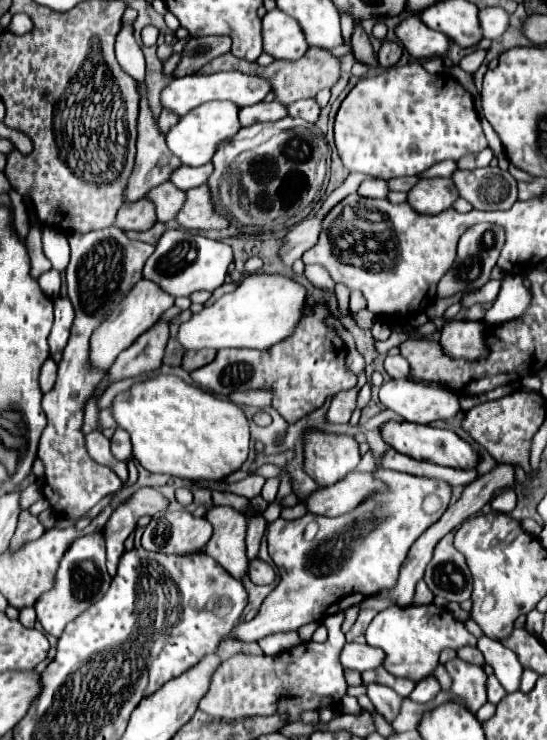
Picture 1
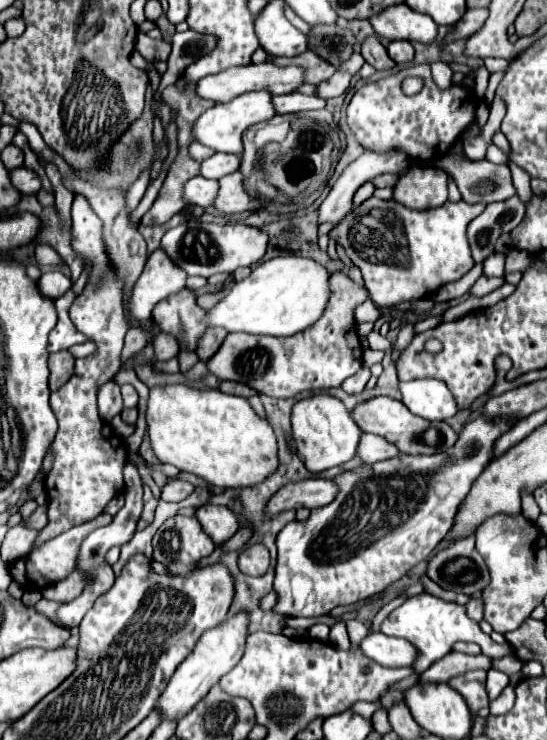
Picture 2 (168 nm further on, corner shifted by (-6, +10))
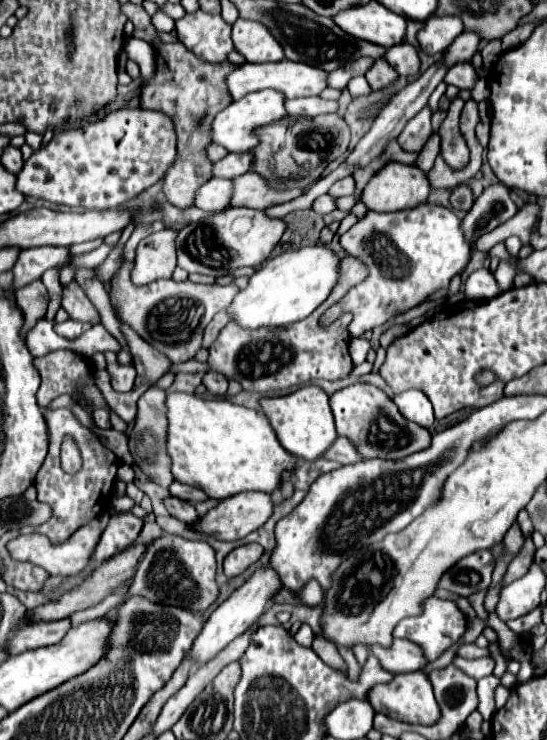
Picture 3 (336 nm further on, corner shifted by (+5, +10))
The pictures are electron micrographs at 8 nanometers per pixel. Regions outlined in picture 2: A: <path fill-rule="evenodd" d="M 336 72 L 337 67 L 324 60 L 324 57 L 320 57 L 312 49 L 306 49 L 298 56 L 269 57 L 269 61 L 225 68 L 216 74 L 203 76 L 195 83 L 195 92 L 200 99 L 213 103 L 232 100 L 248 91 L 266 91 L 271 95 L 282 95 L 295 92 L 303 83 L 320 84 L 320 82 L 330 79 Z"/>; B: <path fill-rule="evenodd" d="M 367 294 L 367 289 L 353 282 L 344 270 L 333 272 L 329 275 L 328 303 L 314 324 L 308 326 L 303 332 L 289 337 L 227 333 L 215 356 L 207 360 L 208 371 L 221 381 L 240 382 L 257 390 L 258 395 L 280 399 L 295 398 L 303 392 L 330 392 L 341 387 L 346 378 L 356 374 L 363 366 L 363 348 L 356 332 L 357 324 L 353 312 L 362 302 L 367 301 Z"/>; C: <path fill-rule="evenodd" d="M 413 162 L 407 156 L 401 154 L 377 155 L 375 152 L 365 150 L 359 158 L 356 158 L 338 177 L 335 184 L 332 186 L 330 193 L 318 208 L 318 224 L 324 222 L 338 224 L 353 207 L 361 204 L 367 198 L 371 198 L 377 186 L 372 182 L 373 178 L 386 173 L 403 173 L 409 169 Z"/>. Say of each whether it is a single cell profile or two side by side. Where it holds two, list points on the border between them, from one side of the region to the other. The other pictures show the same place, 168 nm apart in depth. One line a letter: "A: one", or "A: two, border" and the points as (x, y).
A: two, border (269, 61), (282, 66), (291, 64), (301, 67), (304, 70), (303, 82)
B: one
C: two, border (371, 181), (368, 179), (355, 192), (352, 199), (353, 206)

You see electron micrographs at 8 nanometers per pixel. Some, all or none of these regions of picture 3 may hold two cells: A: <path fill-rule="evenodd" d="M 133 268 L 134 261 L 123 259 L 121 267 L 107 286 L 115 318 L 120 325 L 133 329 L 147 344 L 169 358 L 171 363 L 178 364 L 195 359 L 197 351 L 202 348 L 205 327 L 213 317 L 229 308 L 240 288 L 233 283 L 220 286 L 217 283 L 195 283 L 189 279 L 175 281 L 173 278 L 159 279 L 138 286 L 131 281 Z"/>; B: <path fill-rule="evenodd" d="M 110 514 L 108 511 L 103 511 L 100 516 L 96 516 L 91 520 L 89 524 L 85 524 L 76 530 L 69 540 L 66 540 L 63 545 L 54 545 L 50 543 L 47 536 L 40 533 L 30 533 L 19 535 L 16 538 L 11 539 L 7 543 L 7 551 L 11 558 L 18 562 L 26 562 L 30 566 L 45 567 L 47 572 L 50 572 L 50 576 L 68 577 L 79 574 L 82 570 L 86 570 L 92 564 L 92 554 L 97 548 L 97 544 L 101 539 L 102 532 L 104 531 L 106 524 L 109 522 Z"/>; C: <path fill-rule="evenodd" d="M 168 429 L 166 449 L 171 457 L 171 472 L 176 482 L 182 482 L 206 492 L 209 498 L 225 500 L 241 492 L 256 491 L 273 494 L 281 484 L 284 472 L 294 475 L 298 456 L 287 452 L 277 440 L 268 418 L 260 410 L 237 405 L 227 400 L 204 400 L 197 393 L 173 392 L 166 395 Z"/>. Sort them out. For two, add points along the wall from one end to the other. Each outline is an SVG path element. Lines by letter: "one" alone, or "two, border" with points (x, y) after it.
A: one
B: one
C: one

